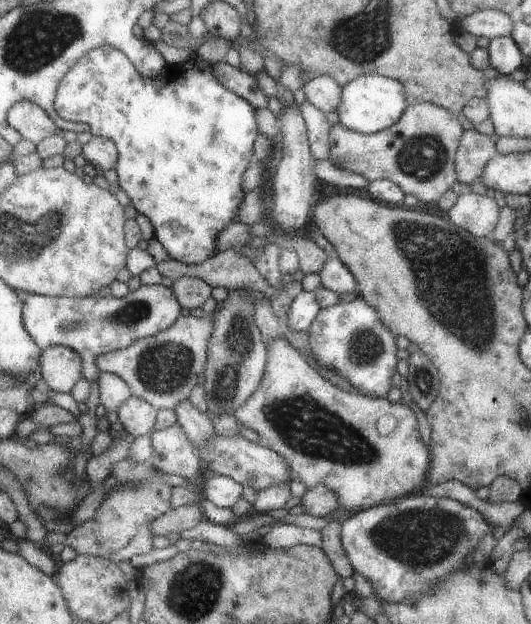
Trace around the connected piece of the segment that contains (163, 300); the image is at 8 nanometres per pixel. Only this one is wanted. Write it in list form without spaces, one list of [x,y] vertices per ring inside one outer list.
[[[142,283],[138,289],[130,290],[121,298],[101,297],[98,294],[87,298],[30,294],[25,301],[25,326],[44,351],[52,346],[68,346],[79,351],[84,361],[84,377],[91,382],[99,382],[105,373],[100,366],[102,357],[125,350],[139,339],[160,334],[161,331],[172,327],[181,317],[182,307],[181,300],[178,299],[173,288],[163,284],[146,285]]]

